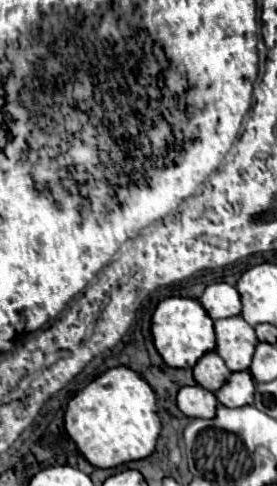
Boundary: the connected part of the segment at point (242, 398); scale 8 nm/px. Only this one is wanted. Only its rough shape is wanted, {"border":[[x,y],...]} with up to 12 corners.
{"border":[[248,371],[232,373],[216,393],[226,407],[244,407],[254,399]]}

